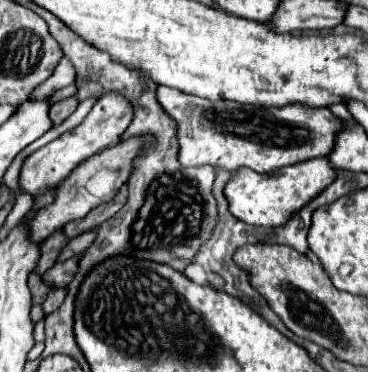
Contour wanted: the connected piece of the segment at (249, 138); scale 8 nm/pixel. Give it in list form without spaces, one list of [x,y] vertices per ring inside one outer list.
[[[164,85],[156,87],[156,99],[178,127],[178,159],[184,167],[220,165],[228,171],[248,167],[256,173],[268,173],[304,159],[326,157],[334,147],[336,133],[342,129],[342,119],[334,117],[330,109],[320,107],[308,111],[308,105],[302,103],[264,109],[250,107],[248,111],[248,105],[228,103],[228,99],[200,99],[198,95],[188,95]]]

